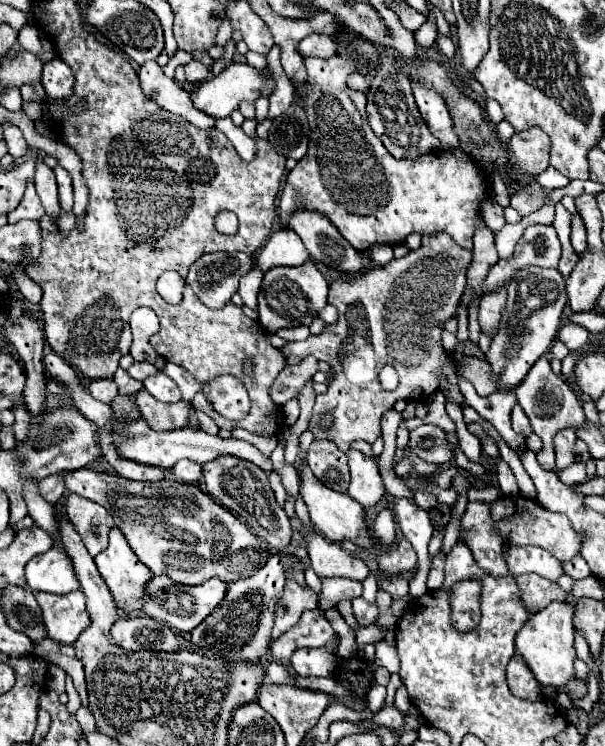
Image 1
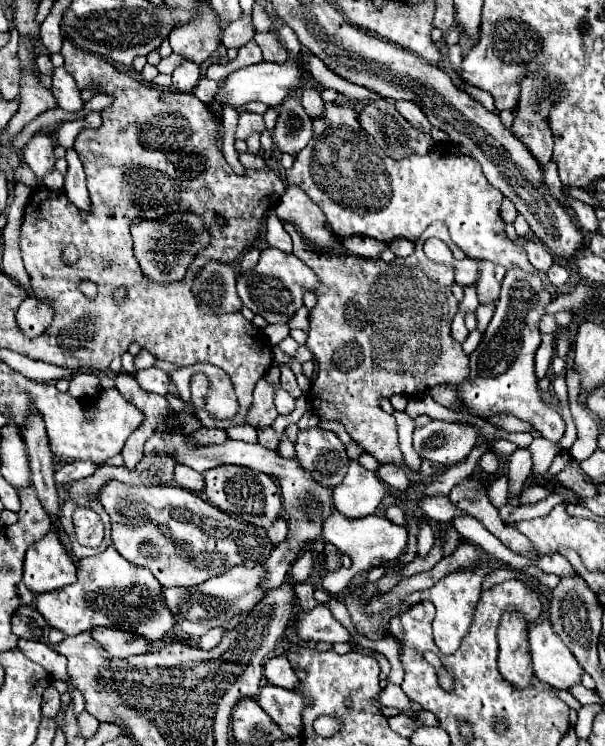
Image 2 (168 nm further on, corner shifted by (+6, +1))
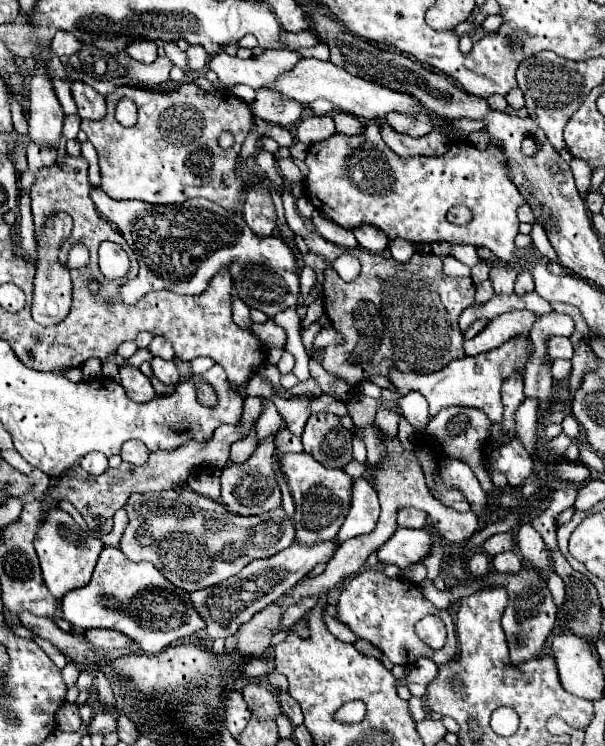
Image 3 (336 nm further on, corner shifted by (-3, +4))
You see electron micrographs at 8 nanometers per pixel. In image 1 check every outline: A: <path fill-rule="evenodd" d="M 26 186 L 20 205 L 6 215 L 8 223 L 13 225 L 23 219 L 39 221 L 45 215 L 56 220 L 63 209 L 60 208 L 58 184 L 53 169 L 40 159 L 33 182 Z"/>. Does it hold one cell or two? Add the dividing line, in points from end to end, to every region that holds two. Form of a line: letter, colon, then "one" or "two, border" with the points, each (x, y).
A: two, border (33, 182), (41, 206), (46, 214)

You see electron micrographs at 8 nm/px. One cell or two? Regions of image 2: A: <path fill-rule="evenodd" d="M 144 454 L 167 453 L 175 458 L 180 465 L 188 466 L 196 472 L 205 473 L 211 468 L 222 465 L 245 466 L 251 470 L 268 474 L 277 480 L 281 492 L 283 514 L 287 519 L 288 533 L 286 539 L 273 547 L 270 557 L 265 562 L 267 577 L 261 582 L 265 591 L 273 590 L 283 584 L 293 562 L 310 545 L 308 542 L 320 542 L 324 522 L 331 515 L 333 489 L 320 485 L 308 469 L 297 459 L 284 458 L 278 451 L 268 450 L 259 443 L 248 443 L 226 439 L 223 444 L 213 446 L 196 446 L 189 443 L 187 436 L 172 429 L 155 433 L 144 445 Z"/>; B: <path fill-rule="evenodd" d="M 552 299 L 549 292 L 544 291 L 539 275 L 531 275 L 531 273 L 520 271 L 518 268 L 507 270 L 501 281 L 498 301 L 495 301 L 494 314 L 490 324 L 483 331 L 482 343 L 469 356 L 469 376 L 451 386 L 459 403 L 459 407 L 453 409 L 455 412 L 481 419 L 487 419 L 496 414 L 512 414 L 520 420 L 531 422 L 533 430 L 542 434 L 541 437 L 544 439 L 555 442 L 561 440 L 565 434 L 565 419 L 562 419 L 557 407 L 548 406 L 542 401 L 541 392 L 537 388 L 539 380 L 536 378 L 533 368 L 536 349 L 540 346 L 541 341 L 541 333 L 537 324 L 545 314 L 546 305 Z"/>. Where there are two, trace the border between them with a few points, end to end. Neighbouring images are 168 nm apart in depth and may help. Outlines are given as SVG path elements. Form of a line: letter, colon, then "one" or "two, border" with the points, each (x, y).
A: one
B: one

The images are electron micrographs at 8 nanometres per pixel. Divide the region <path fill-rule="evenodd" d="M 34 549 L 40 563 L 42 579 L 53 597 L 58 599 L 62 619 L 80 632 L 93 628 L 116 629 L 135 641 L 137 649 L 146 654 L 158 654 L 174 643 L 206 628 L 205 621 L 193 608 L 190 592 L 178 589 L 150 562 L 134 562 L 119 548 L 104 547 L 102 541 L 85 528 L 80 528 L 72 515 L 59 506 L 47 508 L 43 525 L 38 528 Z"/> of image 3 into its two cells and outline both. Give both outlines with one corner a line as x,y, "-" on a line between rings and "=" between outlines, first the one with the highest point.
59,506
47,508
43,525
38,528
34,540
34,549
40,563
42,579
53,597
61,600
69,591
84,587
91,581
99,554
104,549
100,538
80,528
72,515
=
104,547
95,564
91,581
69,591
58,600
62,619
80,632
93,628
116,629
135,641
137,649
158,654
174,643
206,628
205,621
193,608
190,592
178,589
150,562
134,562
119,548

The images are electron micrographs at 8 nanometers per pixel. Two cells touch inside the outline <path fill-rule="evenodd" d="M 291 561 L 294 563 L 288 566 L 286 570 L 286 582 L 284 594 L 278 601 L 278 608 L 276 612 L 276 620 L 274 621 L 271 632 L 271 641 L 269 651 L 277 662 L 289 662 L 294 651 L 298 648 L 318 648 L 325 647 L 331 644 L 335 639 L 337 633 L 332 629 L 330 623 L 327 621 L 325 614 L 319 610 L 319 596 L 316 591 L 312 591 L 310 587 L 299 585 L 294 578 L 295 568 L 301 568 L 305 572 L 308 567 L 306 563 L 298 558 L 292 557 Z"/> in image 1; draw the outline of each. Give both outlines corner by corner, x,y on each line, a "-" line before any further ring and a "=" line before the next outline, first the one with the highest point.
292,557
294,563
288,566
286,570
286,582
284,594
278,601
276,612
276,620
274,621
271,638
280,638
283,633
294,627
300,620
302,612
307,610
317,610
319,608
319,596
316,591
312,591
310,587
299,585
294,578
295,568
301,568
305,572
308,567
306,563
298,558
=
322,610
302,612
294,627
271,641
269,651
277,662
289,662
298,648
318,648
331,644
337,633
332,629

